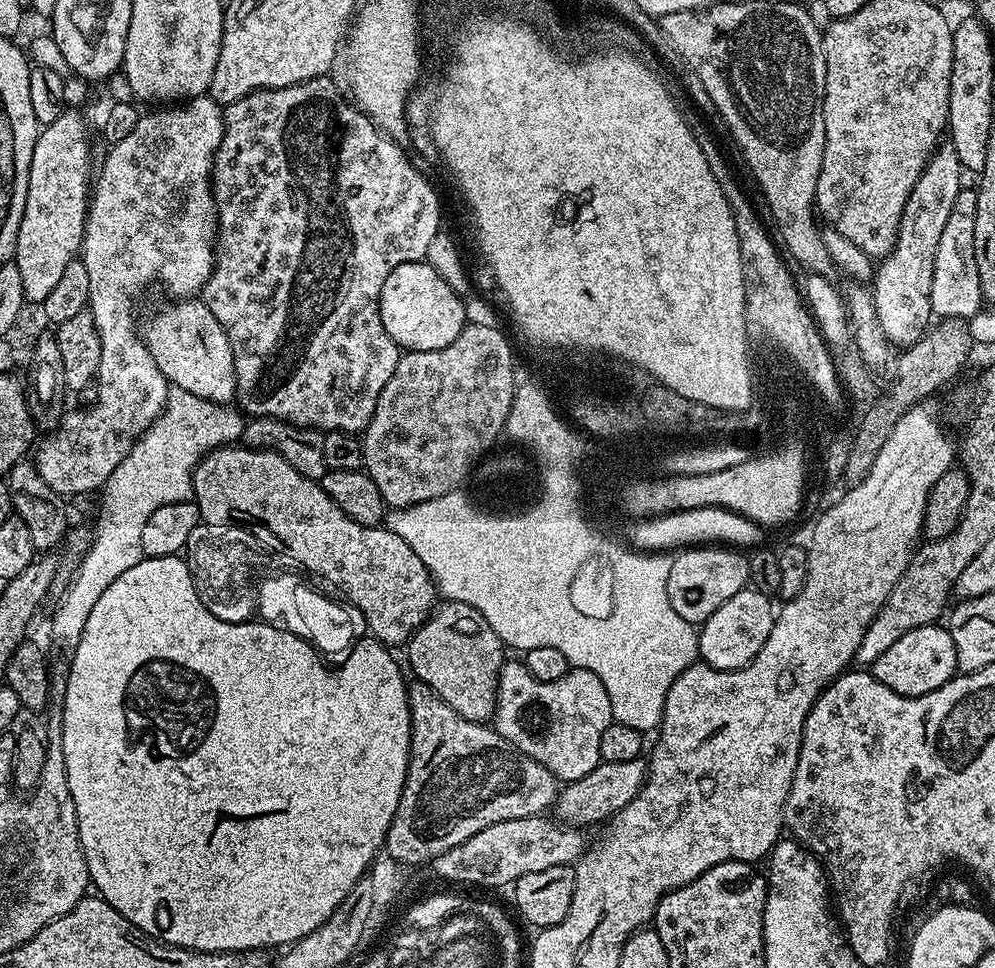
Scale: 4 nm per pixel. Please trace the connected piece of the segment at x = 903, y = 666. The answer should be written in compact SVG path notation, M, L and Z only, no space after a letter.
M939 623L918 626L918 630L910 630L910 634L902 634L890 650L885 650L870 666L874 679L882 682L882 686L890 686L894 694L903 696L921 696L930 694L930 690L938 690L947 680L957 675L956 651L954 638L947 627Z

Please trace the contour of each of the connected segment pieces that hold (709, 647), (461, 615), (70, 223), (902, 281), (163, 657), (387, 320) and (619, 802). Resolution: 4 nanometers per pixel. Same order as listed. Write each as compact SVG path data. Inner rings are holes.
M745 586L734 598L722 602L710 618L699 625L700 638L699 659L718 670L734 670L744 668L762 650L766 638L770 638L770 630L776 621L774 607L768 601L767 591Z
M445 599L437 603L432 609L431 616L425 620L424 625L415 632L406 645L408 651L408 664L412 667L412 676L421 680L446 706L450 706L459 716L467 720L473 720L479 724L491 721L496 714L496 687L498 686L498 674L506 659L506 645L494 634L490 622L461 600Z
M72 106L65 107L64 112L62 114L58 114L58 118L55 122L50 122L49 124L43 125L39 129L38 135L36 137L36 145L34 146L34 154L30 158L30 178L28 179L28 189L26 190L26 206L22 210L22 222L18 226L18 238L16 239L16 250L14 253L14 263L18 266L18 275L22 278L22 290L24 291L24 299L28 302L43 302L46 298L46 294L50 294L50 290L54 290L54 285L60 281L61 275L66 271L66 266L70 263L70 261L77 259L78 253L81 251L82 245L84 243L84 220L88 217L88 205L90 203L90 178L88 182L88 175L94 172L94 166L92 170L92 152L88 149L88 124L84 121L84 116L80 112L75 112L72 109Z
M951 142L941 143L928 159L914 190L910 192L898 226L896 244L879 261L870 291L878 310L878 322L888 343L893 346L918 343L930 328L928 319L932 320L934 316L934 258L938 254L938 238L942 238L942 230L946 230L946 218L950 218L950 210L954 210L954 198L958 198L962 190L960 175L962 169L954 146Z
M180 556L142 558L137 564L130 566L130 570L126 570L126 574L114 578L114 582L110 582L110 586L106 586L102 598L98 598L94 610L90 610L90 618L86 618L82 638L71 653L71 656L73 655L72 665L66 672L64 704L59 713L62 720L62 751L66 760L66 778L78 818L80 845L86 858L91 887L95 889L100 899L105 900L110 906L114 906L114 910L118 910L118 914L125 916L133 928L142 930L147 936L152 936L155 940L162 940L165 944L189 948L195 952L250 952L269 950L268 948L274 948L278 944L291 946L306 934L321 928L332 917L338 905L344 901L346 894L350 894L350 890L357 882L365 879L366 873L373 867L373 861L381 855L406 782L408 755L412 741L408 684L406 679L404 680L403 674L400 673L399 662L388 653L391 651L379 640L367 639L357 639L353 644L348 664L344 664L344 672L336 672L336 676L328 676L328 672L324 672L324 668L320 668L320 664L316 664L316 656L312 656L312 652L308 652L308 648L304 648L304 644L300 644L300 640L292 640L292 636L287 636L286 630L272 632L272 628L232 628L232 624L220 624L220 620L214 619L214 614L210 614L210 610L206 610L202 598L198 598L194 572L188 567L187 559Z
M406 262L390 270L390 278L386 278L380 295L380 317L386 334L390 334L401 350L410 352L442 350L442 346L450 346L450 342L462 334L466 323L464 300L442 282L427 262Z
M640 758L630 762L610 762L609 764L601 762L597 768L590 770L590 774L586 774L586 778L565 783L559 789L554 805L555 819L573 826L596 823L599 825L601 822L607 822L614 814L621 812L627 804L634 802L647 776L647 763Z

